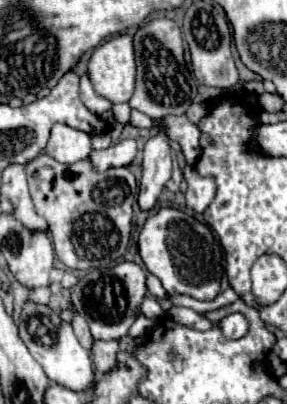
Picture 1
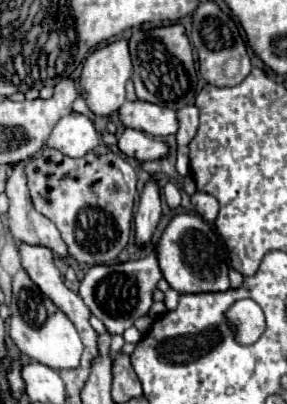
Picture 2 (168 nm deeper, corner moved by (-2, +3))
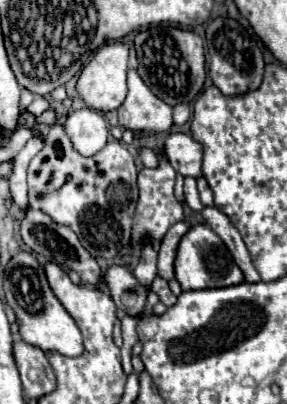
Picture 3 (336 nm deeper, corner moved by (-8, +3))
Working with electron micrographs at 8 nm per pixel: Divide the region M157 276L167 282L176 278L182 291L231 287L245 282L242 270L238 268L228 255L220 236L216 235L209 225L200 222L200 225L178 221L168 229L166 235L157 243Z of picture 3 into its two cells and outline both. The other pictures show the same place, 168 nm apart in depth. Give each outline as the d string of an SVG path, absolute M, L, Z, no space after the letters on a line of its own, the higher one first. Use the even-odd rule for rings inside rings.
M184 220L178 221L172 225L171 229L168 229L161 242L157 243L159 250L156 264L157 276L167 282L175 278L174 261L178 244L181 237L188 232L189 226L190 223Z
M190 224L188 232L181 237L174 261L175 278L182 291L231 287L245 282L242 270L228 255L220 236L216 235L209 225Z

